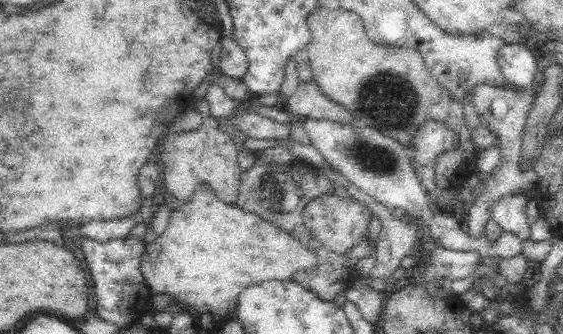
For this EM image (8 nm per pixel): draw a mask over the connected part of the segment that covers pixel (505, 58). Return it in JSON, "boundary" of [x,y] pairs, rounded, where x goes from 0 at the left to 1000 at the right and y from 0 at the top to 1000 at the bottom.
{"boundary":[[[899,129],[883,156],[901,260],[940,263],[948,249],[952,174],[933,135]]]}

